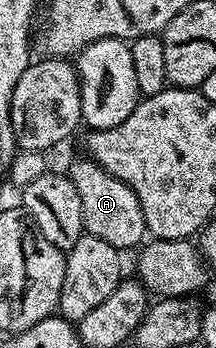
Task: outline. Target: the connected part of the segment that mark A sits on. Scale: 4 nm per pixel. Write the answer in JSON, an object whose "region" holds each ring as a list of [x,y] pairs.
{"region":[[[80,156],[67,167],[69,179],[75,184],[75,192],[79,192],[79,204],[83,204],[83,224],[85,233],[99,236],[99,240],[107,240],[119,252],[126,252],[134,246],[140,247],[147,238],[147,227],[141,201],[135,192],[123,180],[111,176],[88,156]]]}

